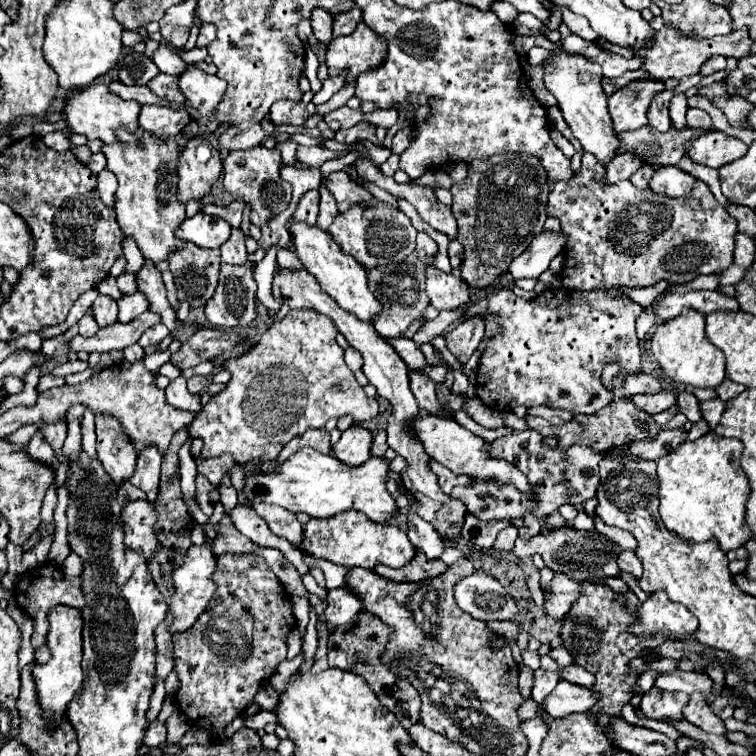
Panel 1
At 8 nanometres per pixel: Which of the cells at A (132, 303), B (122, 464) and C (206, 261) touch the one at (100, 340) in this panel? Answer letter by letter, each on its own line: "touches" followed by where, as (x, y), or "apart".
A: touches (133, 319)
B: apart
C: apart

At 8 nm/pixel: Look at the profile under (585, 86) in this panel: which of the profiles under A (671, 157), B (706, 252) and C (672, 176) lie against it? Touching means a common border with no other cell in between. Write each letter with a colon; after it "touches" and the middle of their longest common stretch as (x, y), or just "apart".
A: touches (619, 142)
B: touches (595, 158)
C: apart

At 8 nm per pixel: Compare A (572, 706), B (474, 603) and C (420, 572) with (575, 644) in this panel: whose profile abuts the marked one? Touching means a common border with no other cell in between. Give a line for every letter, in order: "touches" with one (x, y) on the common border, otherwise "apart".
A: touches (594, 692)
B: apart
C: apart

